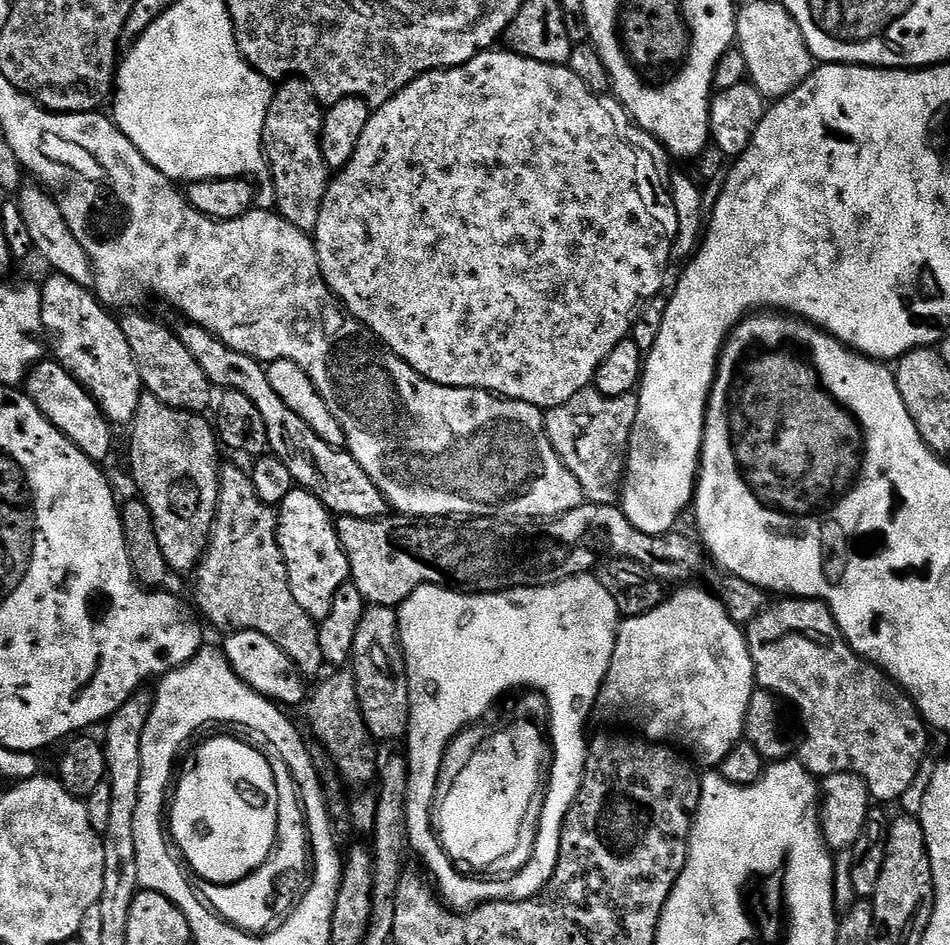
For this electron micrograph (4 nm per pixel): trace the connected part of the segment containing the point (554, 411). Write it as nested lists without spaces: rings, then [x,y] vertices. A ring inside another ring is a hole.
[[[595,387],[583,388],[574,398],[544,412],[546,434],[566,470],[578,478],[584,491],[584,499],[589,504],[616,504],[621,499],[628,462],[628,443],[632,437],[632,427],[640,409],[639,399],[635,395],[622,397],[604,397]]]

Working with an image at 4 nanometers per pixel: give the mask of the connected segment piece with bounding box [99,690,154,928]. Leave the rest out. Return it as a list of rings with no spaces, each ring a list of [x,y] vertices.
[[[141,690],[107,721],[108,733],[102,736],[106,762],[108,763],[107,783],[113,790],[110,807],[110,828],[103,837],[106,854],[104,889],[100,895],[104,926],[107,928],[127,928],[130,908],[140,888],[138,882],[138,854],[134,842],[134,822],[140,797],[142,782],[142,740],[146,724],[152,713],[153,697]]]

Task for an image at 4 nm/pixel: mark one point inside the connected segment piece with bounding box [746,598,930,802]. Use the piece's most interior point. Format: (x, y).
(857, 719)

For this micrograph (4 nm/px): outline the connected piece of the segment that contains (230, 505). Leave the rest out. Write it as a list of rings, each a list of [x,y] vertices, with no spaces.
[[[225,463],[220,470],[216,525],[212,529],[208,551],[194,572],[194,604],[199,615],[205,621],[208,619],[223,634],[262,634],[287,654],[301,676],[319,677],[326,668],[322,658],[322,642],[318,642],[320,629],[317,621],[312,620],[302,606],[298,606],[294,590],[290,590],[286,562],[278,546],[277,519],[277,509],[258,498],[251,475],[245,469],[243,472]]]

